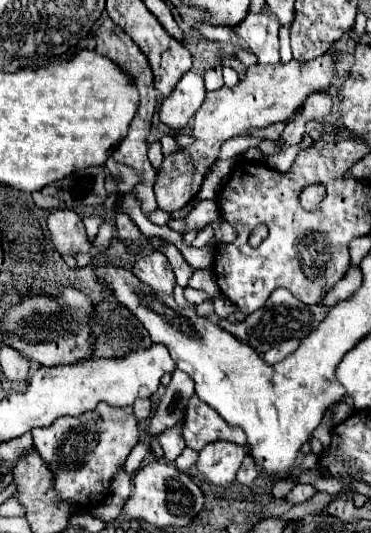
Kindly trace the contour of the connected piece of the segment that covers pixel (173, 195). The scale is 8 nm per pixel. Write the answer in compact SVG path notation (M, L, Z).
M329 54L319 60L311 60L311 64L297 64L291 60L289 64L279 64L279 68L267 66L249 66L245 74L239 76L239 82L229 88L223 86L217 92L207 92L203 106L195 114L195 122L191 128L193 144L179 148L177 152L163 158L163 164L157 172L155 180L155 196L161 210L175 212L193 200L209 174L211 166L219 156L219 148L223 142L235 136L249 136L253 128L265 128L273 122L287 120L309 94L325 90L333 80L333 58Z

